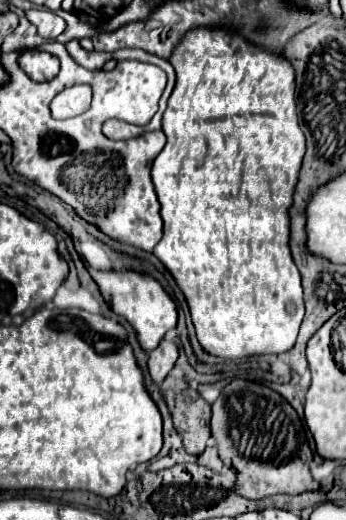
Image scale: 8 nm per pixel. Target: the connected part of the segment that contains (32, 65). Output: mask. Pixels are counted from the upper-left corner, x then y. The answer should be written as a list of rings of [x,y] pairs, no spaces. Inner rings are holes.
[[[21,49],[17,63],[33,81],[51,81],[59,73],[59,59],[45,51]]]

